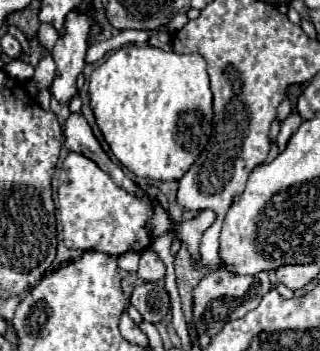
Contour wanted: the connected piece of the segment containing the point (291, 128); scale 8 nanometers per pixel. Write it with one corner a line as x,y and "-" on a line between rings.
293,110
283,122
281,122
281,132
279,132
279,136
277,136
277,144
279,144
279,150
283,150
285,146
287,146
287,142
289,142
289,138
293,136
293,132
297,130
297,126
303,122
303,118
299,116
299,112
297,110

